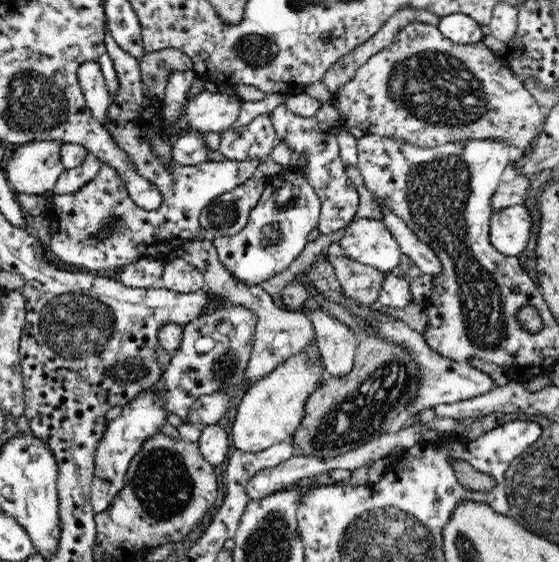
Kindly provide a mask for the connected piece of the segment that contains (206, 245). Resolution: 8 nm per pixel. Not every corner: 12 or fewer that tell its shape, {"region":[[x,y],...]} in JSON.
{"region":[[209,233],[176,248],[212,294],[256,316],[248,388],[315,337],[304,311],[238,282]]}

